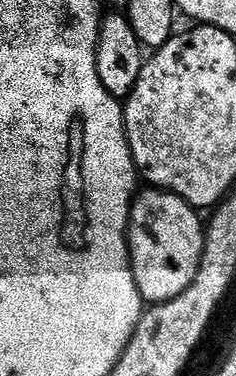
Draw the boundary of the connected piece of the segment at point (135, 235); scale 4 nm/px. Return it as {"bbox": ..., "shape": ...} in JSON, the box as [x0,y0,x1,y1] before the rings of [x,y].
{"bbox":[127,188,205,303],"shape":[[[147,188],[140,193],[131,204],[131,224],[127,228],[127,248],[131,251],[131,271],[144,303],[168,302],[185,292],[199,271],[202,260],[205,226],[199,223],[200,215],[194,206],[190,206],[184,198],[166,190]]]}

